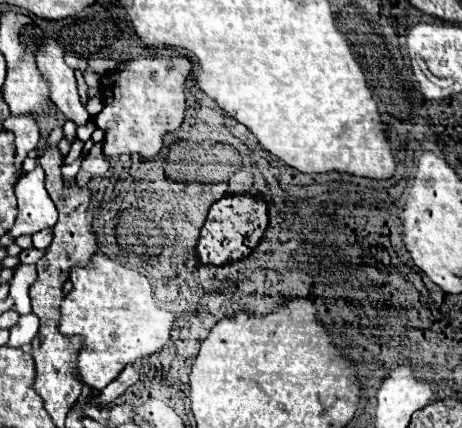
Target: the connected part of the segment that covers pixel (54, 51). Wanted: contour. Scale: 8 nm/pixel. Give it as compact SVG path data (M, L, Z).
M47 40L45 48L37 54L37 66L51 82L51 100L63 116L77 126L85 126L91 116L87 114L77 94L77 80L73 68L63 62L63 50L55 40Z

